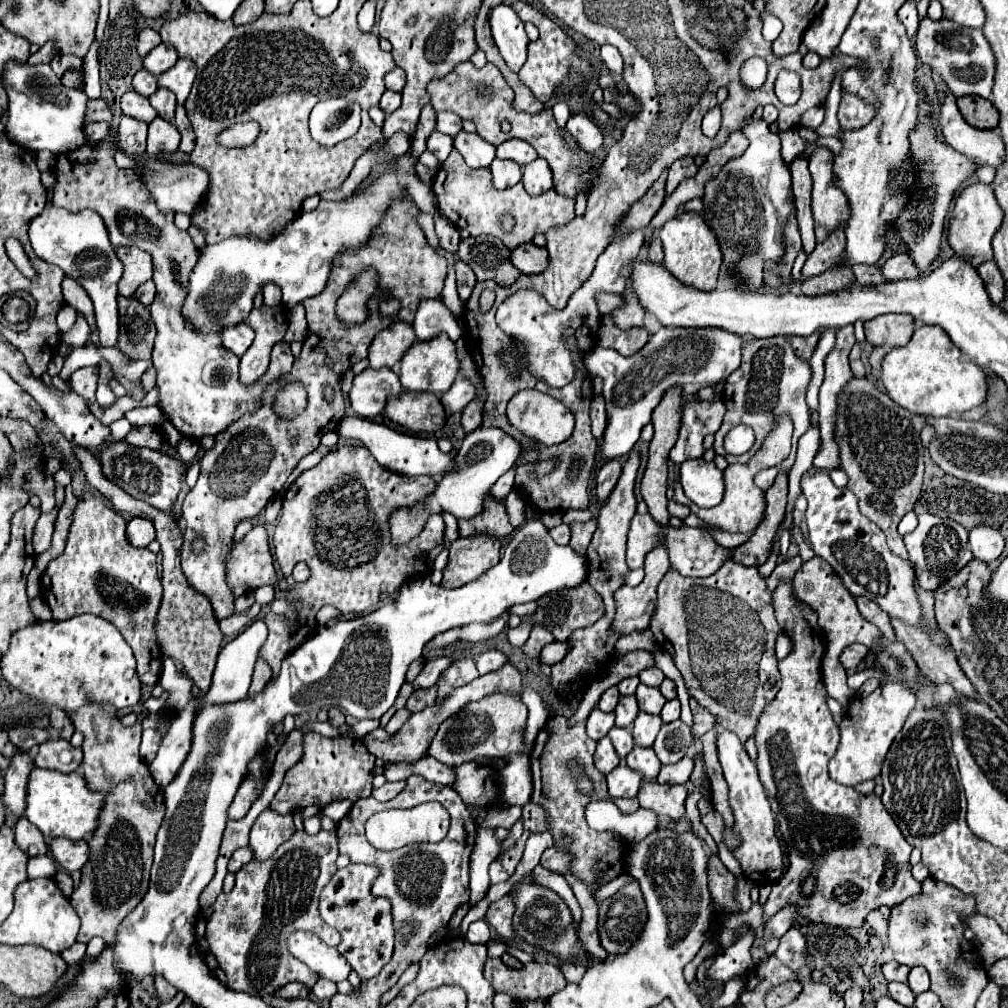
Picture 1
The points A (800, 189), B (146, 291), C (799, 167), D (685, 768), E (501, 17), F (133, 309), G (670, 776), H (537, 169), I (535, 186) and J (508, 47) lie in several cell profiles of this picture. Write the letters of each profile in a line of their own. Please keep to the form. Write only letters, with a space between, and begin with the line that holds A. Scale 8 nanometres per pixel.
A C
B
D G
E J
F
H I

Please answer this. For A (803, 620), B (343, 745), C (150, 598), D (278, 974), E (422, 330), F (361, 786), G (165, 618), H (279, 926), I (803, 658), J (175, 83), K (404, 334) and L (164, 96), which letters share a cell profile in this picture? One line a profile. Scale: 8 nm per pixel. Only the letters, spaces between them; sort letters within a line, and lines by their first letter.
A I
B F
C
D H
E
G
J
K
L

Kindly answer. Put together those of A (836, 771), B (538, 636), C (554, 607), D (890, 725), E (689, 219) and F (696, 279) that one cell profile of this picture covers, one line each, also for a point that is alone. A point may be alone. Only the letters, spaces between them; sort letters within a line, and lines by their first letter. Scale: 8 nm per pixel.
A D
B
C
E F

